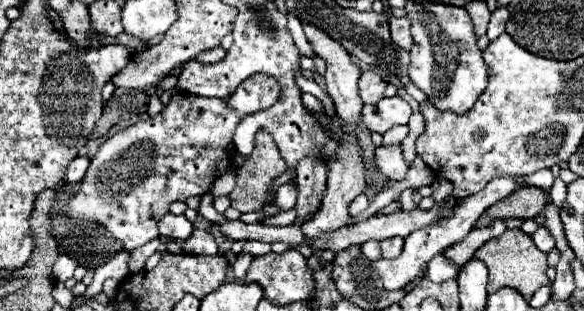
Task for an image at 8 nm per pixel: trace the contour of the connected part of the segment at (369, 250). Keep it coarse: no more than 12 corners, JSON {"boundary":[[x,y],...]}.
{"boundary":[[367,240],[361,252],[367,260],[381,258],[379,242]]}

